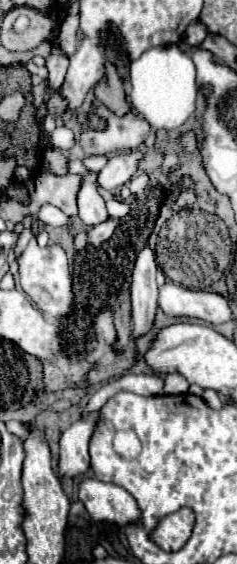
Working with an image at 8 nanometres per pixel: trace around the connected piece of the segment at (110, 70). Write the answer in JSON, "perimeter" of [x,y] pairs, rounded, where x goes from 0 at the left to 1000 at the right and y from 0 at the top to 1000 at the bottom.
{"perimeter":[[[456,110],[456,117],[447,117],[447,138],[430,145],[414,145],[414,152],[405,152],[405,174],[489,206],[523,206],[523,202],[557,199],[557,188],[532,177],[523,149],[473,110]]]}

